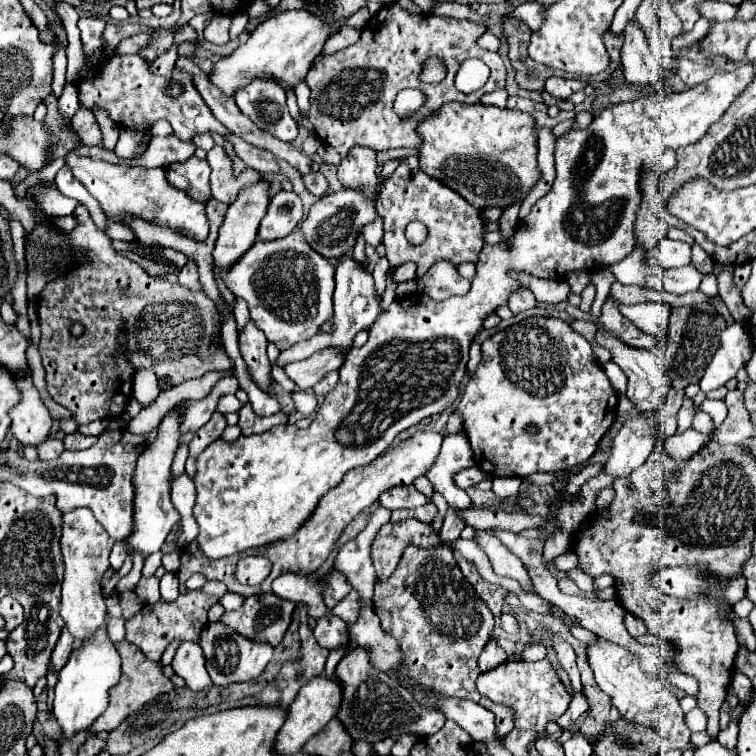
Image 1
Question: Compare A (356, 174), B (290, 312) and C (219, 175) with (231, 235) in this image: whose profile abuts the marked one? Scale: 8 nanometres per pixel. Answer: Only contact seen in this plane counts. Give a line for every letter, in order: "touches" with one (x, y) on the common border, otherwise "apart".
A: apart
B: touches (235, 260)
C: touches (242, 189)

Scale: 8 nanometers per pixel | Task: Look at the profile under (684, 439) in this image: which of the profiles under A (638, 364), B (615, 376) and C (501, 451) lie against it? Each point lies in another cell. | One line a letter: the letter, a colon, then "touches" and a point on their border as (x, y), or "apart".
A: apart
B: apart
C: apart

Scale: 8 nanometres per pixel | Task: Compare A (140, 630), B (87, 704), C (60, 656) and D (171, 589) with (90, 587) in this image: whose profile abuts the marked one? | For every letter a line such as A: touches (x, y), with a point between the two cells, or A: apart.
A: apart
B: touches (91, 636)
C: touches (70, 635)
D: apart

